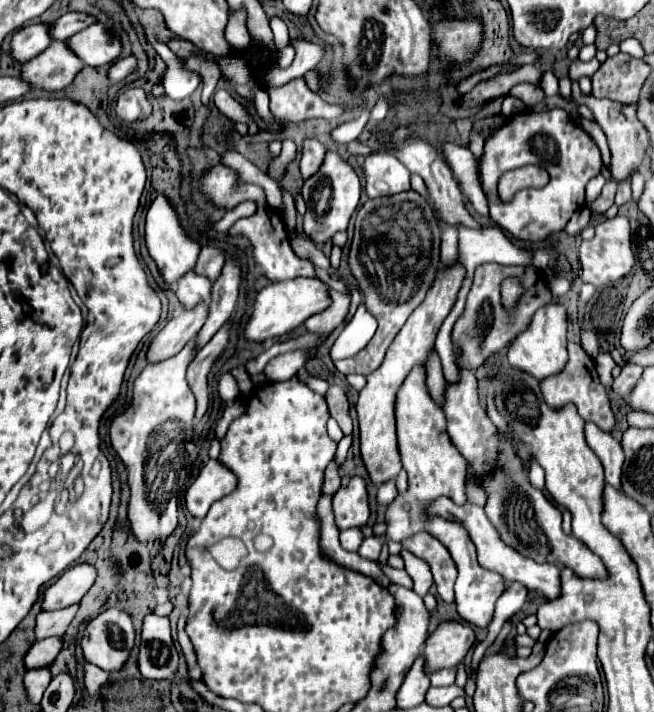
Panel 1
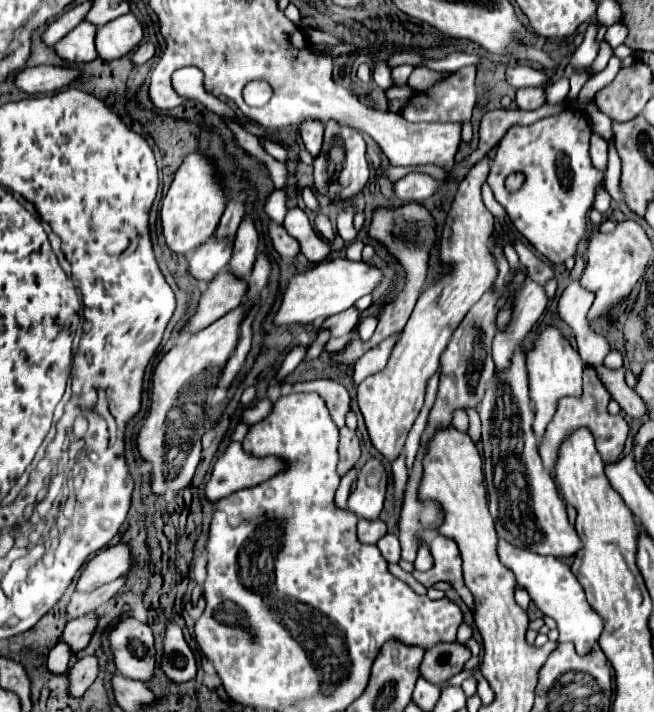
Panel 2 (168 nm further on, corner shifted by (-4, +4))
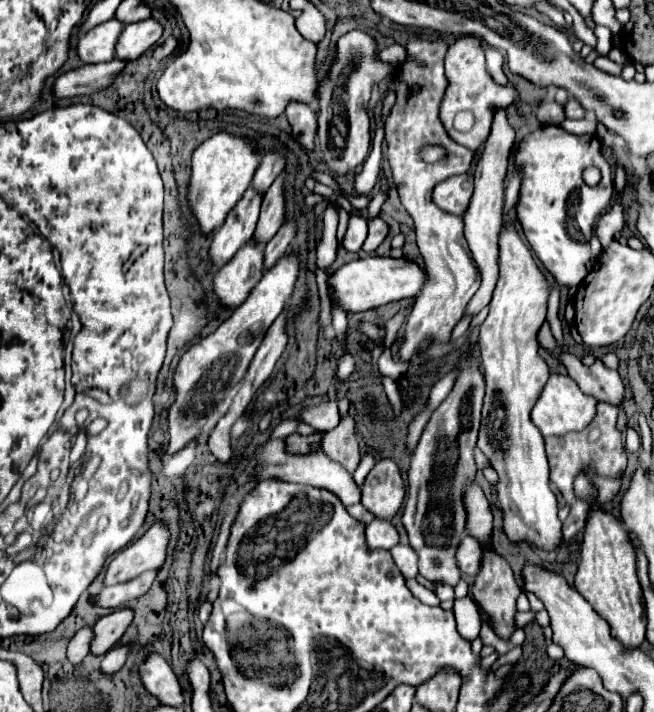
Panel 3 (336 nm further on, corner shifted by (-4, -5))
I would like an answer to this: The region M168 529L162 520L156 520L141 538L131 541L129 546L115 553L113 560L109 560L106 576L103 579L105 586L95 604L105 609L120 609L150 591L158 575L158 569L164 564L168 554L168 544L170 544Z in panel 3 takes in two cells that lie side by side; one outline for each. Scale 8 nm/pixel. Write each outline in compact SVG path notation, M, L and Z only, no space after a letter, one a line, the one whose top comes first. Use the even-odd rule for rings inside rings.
M156 520L141 538L131 541L129 546L115 553L113 560L109 560L106 576L103 579L105 587L132 580L146 571L160 569L168 554L168 544L170 544L170 530L168 529L162 520Z
M153 569L140 574L140 576L132 580L121 582L121 584L104 586L95 604L112 610L128 606L131 601L137 600L140 596L150 591L152 583L155 582L158 575L158 571Z

